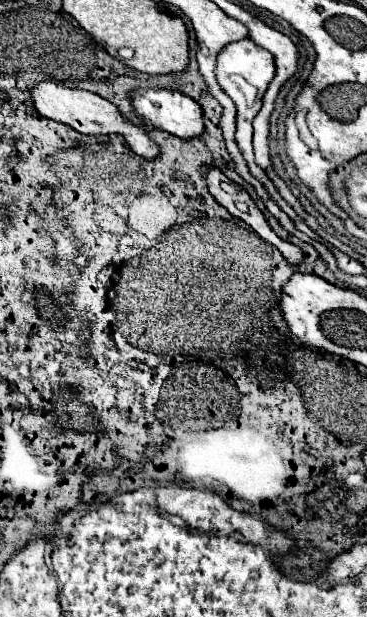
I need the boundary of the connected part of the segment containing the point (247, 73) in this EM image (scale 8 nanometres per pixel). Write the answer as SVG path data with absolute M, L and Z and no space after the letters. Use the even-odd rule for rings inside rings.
M243 39L239 43L231 43L227 45L217 59L217 81L223 87L223 91L227 91L227 95L235 101L237 105L237 133L235 139L241 147L241 153L249 165L249 171L265 185L265 187L275 187L273 181L267 177L267 173L255 163L253 157L253 145L251 145L251 135L253 135L253 127L251 121L253 117L259 113L261 109L261 99L263 93L267 91L271 79L275 77L275 59L269 51L263 51L263 47L259 47L255 41L251 43L251 39Z

